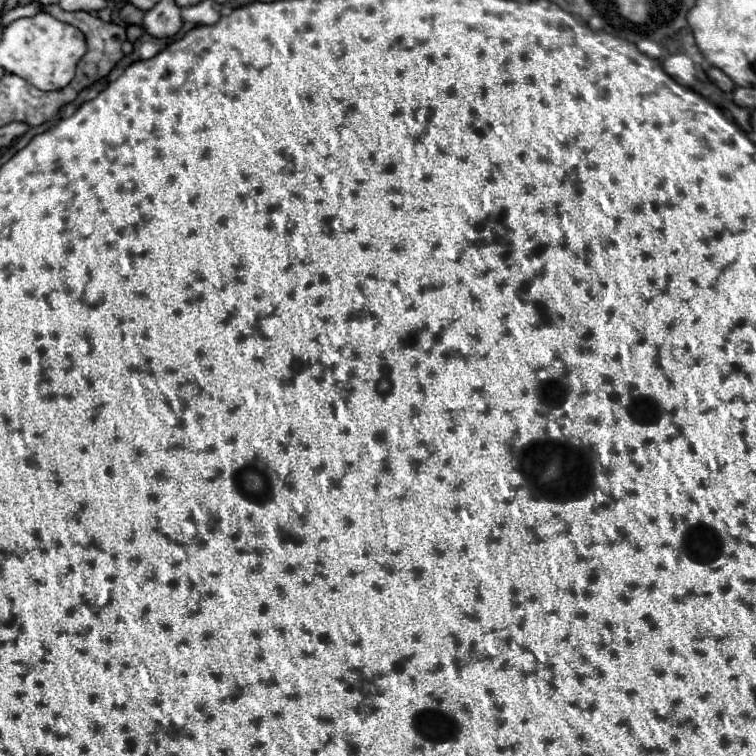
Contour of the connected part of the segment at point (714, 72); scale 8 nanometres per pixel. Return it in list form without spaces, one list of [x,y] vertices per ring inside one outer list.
[[[711,67],[711,69],[707,69],[707,77],[709,77],[709,81],[711,83],[715,83],[721,91],[725,91],[725,93],[731,93],[733,91],[733,81],[721,71],[721,69],[717,69],[717,67]]]

